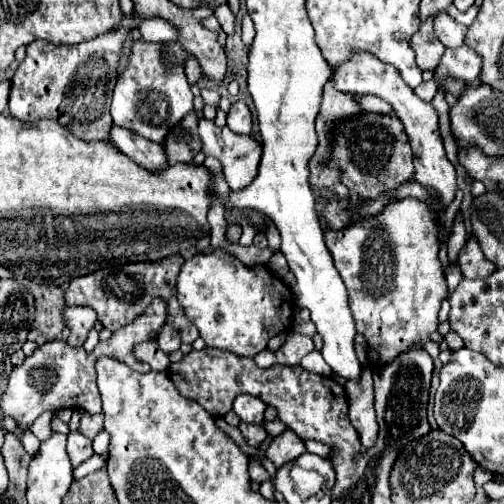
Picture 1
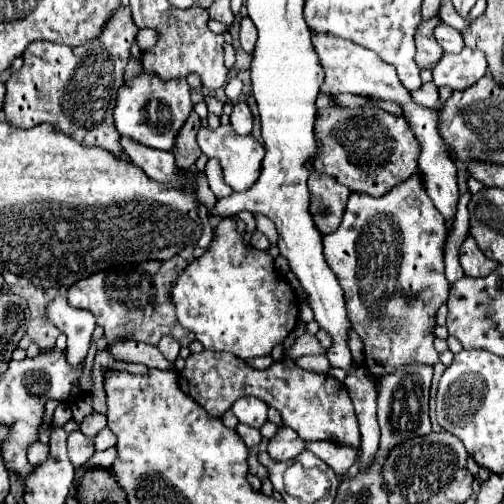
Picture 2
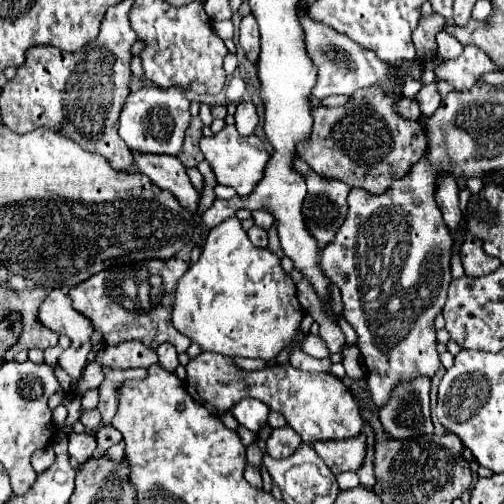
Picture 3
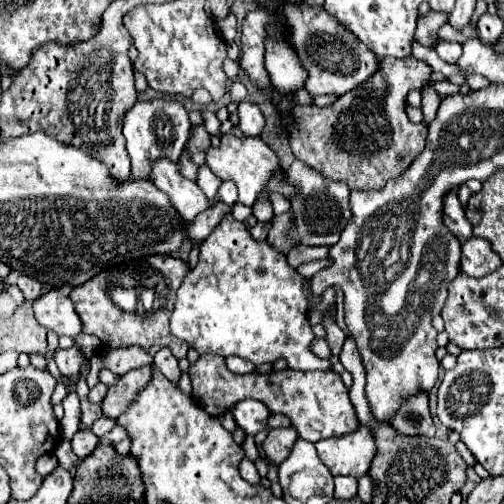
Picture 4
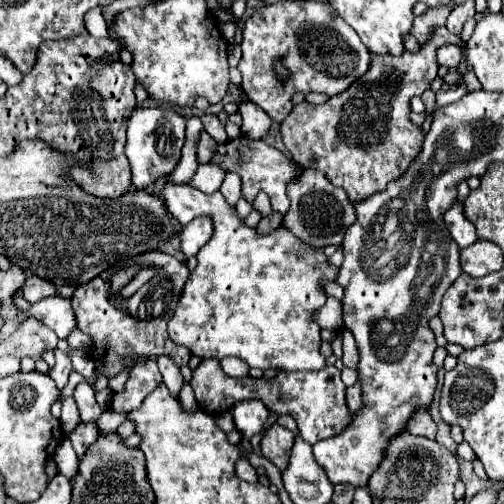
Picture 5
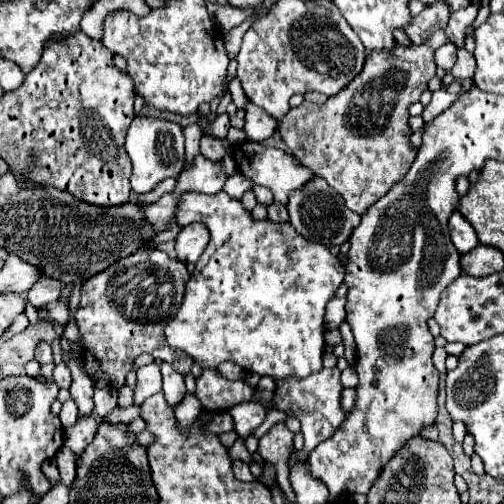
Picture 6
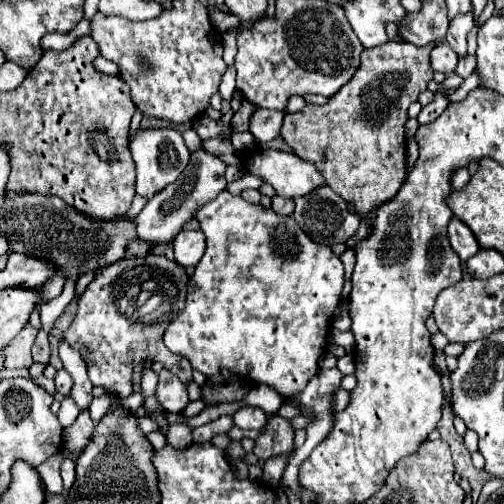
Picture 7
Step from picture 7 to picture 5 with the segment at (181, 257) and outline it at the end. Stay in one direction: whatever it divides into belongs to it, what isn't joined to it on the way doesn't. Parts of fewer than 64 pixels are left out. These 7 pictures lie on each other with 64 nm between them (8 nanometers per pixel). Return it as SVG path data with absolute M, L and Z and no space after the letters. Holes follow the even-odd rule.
M196 218L190 224L186 224L180 232L182 252L186 256L196 256L198 250L210 240L212 236L212 220L210 218Z

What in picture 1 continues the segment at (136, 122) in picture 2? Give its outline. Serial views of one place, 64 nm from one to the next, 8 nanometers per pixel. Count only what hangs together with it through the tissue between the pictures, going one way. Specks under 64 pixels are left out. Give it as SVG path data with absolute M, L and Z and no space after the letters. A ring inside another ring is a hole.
M136 40L130 48L126 68L116 76L114 98L110 106L110 114L116 126L122 126L158 144L164 142L164 136L176 122L180 122L190 110L194 110L194 96L184 74L184 64L168 64L164 62L162 54L162 42Z

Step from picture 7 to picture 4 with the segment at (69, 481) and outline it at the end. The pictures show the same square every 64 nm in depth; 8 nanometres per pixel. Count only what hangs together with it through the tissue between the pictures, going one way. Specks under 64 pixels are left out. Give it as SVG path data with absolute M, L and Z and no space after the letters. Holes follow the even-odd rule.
M68 440L60 442L60 444L56 446L56 450L54 450L54 454L56 454L58 462L60 462L60 464L64 464L68 470L72 470L72 468L78 464L78 458L76 458L70 450L72 450L72 448L70 448L70 442L68 442Z

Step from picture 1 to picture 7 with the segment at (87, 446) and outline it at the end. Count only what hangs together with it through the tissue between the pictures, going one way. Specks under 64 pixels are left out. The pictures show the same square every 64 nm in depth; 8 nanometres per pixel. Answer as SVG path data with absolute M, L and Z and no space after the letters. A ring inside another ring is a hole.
M88 410L80 412L80 416L76 418L76 422L68 428L64 428L64 448L70 450L72 454L80 454L86 446L88 446L88 440L92 438L92 432L94 432L94 422L88 414Z

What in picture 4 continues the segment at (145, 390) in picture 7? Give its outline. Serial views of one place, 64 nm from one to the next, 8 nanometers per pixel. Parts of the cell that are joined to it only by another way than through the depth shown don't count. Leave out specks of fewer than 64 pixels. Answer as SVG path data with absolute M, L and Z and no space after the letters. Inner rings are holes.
M152 365L132 369L124 376L120 376L120 380L108 386L106 390L106 396L102 400L102 414L106 418L116 418L120 412L128 408L136 392L144 388L150 378L152 378Z

